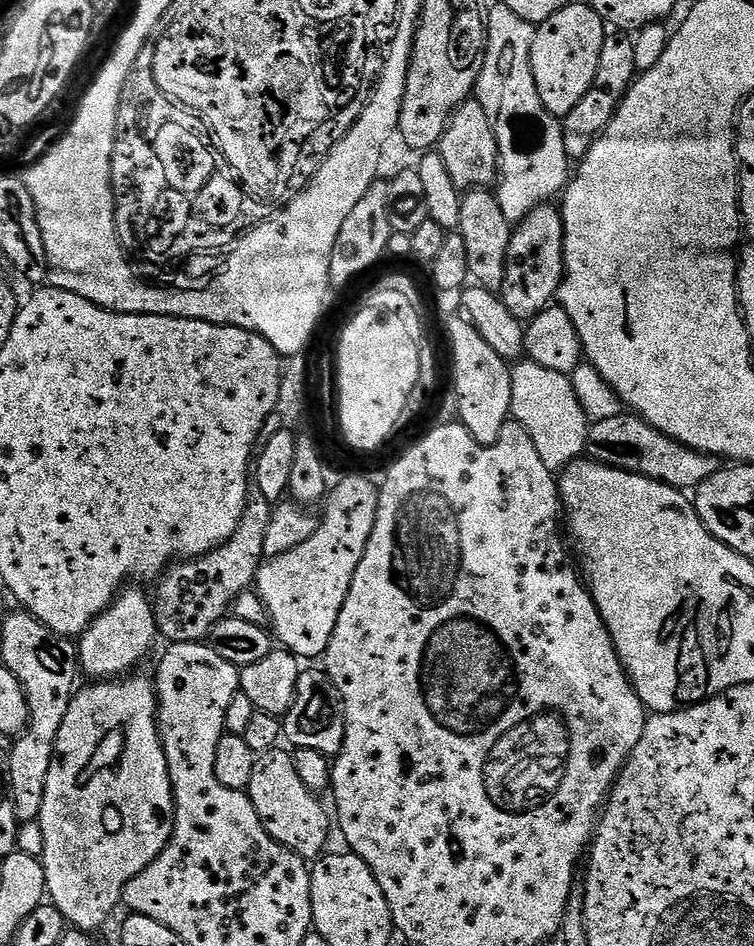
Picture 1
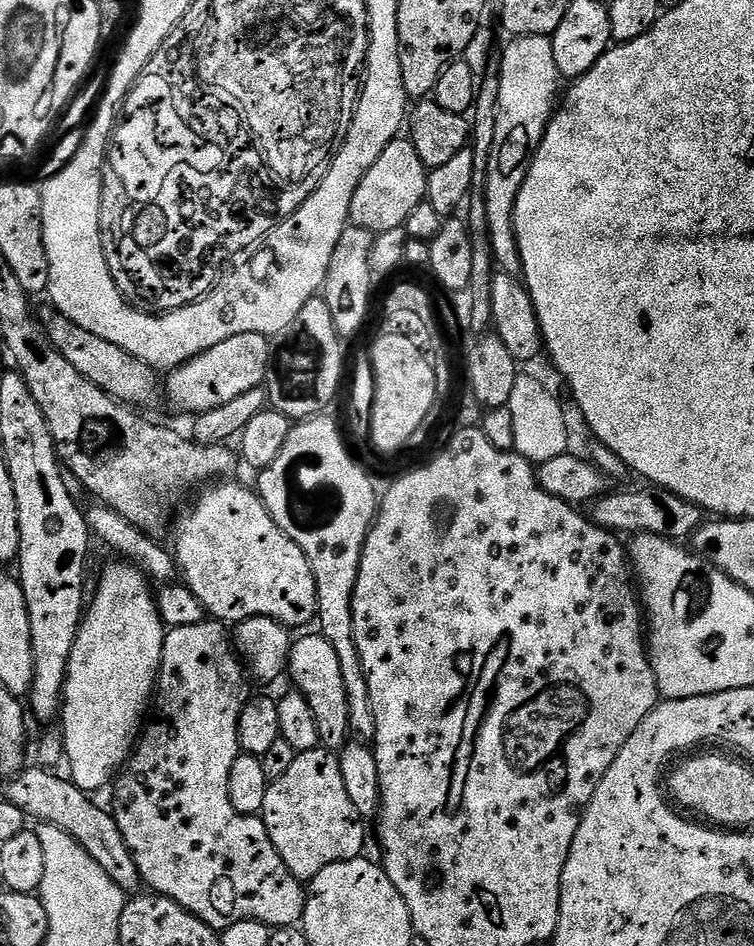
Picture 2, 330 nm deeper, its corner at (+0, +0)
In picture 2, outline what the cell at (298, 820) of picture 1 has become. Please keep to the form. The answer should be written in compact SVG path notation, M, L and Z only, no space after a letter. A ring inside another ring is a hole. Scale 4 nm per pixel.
M323 746L297 752L290 771L269 783L262 819L274 850L278 850L282 862L286 862L286 870L290 870L290 874L294 874L294 878L301 882L312 881L318 874L322 874L322 870L326 870L326 866L334 866L334 862L354 860L363 853L360 851L364 848L366 822L358 810L354 810L354 802L350 802L346 781L342 778L339 755Z

